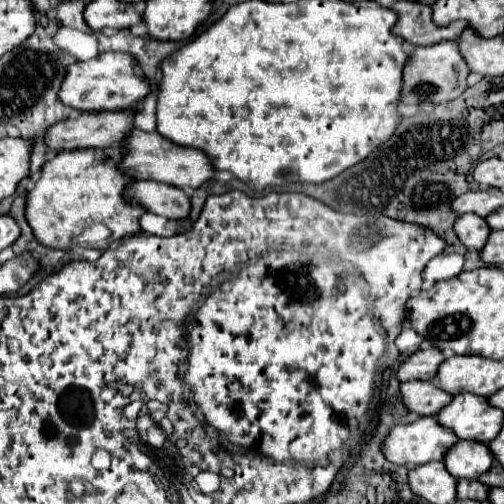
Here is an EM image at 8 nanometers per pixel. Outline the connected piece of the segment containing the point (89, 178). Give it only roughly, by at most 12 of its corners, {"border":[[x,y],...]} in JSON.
{"border":[[117,147],[45,161],[25,219],[45,247],[71,249],[91,223],[113,241],[139,233],[145,209]]}

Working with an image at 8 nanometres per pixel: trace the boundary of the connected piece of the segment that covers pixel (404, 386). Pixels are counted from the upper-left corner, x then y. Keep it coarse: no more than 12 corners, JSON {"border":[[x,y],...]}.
{"border":[[405,381],[401,395],[409,411],[435,415],[451,393],[431,381]]}

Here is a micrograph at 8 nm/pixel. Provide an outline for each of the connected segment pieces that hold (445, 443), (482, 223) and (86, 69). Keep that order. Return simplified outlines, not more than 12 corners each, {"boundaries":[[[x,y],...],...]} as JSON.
{"boundaries":[[[435,417],[397,425],[385,439],[389,461],[419,467],[443,461],[459,439]],[[467,213],[455,233],[469,251],[481,251],[491,235],[483,217]],[[127,53],[67,67],[63,105],[131,109],[149,93]]]}

